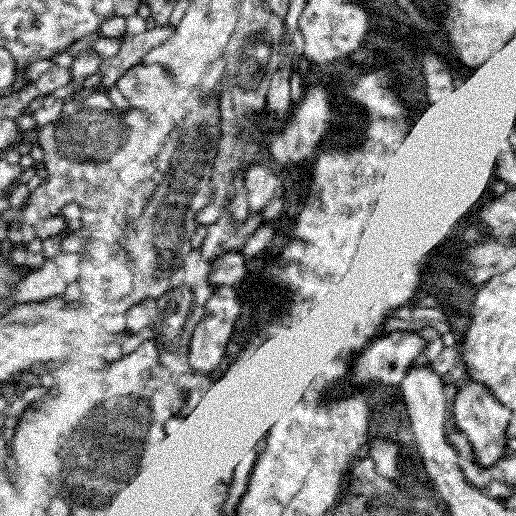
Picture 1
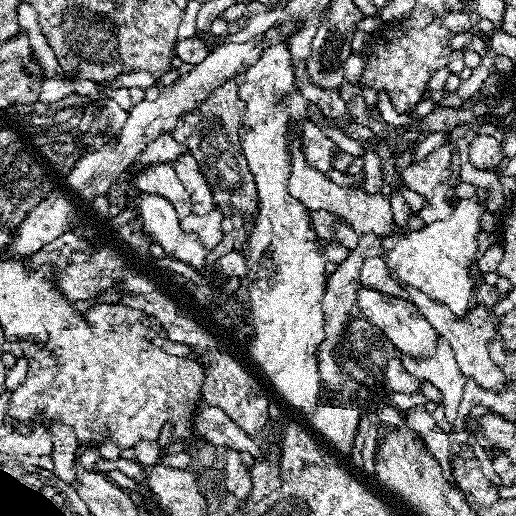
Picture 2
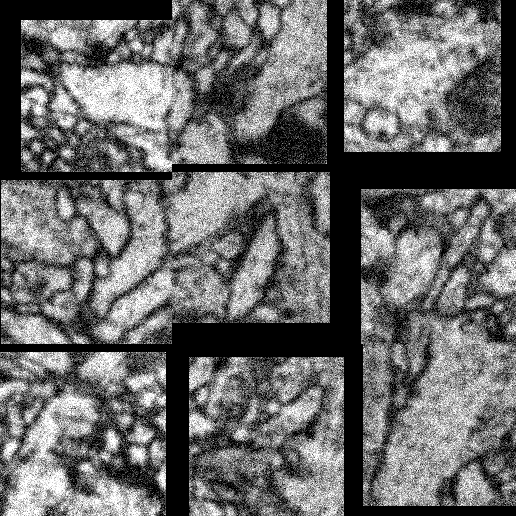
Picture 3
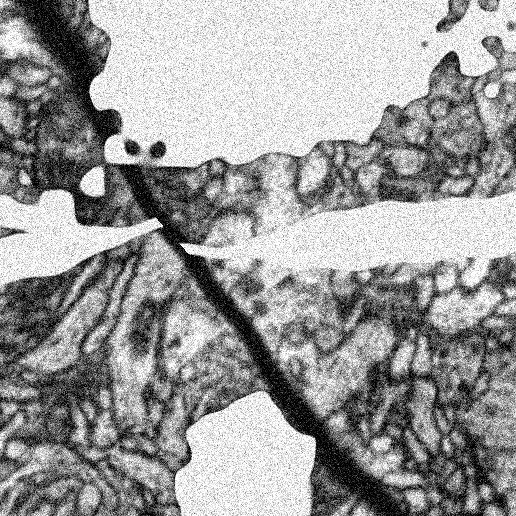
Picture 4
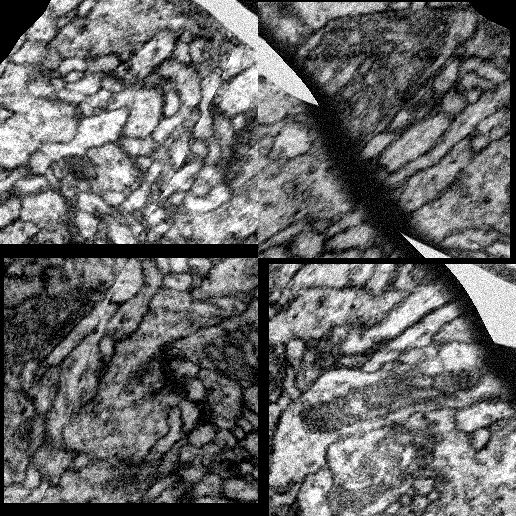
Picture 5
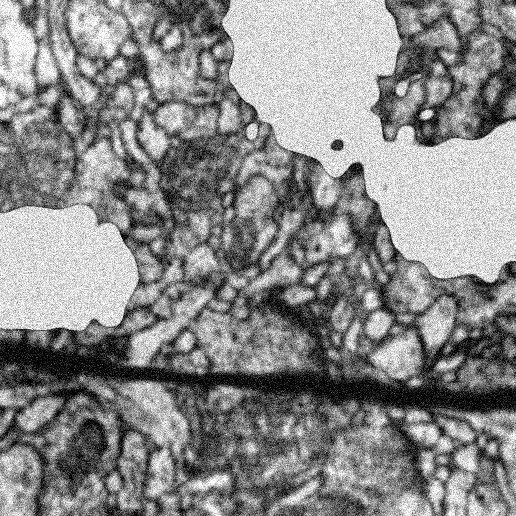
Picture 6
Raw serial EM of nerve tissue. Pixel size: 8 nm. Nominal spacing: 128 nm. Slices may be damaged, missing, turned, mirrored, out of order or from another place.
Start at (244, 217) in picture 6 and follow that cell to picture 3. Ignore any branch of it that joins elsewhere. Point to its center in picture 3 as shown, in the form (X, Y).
(248, 286)

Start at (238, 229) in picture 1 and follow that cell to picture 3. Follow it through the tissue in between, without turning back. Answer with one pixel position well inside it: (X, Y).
(200, 374)

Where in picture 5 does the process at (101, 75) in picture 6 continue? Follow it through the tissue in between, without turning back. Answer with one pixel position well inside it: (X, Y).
(236, 488)

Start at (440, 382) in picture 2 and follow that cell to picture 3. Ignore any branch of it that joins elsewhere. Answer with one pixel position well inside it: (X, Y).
(202, 36)

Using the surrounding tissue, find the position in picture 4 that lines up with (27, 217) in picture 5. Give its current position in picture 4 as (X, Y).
(466, 115)

